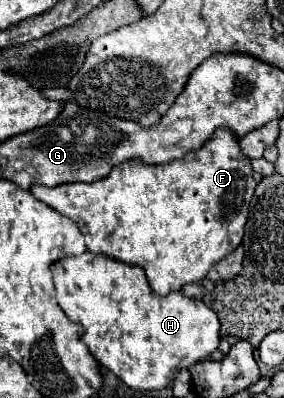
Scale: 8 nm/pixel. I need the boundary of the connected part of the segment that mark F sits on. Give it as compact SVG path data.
M217 129L201 149L193 150L183 159L173 160L167 165L125 161L123 165L111 169L105 179L93 183L63 183L57 187L31 185L29 191L39 201L77 223L91 253L141 267L151 291L163 297L171 291L179 291L187 283L203 281L207 271L217 261L241 245L255 185L251 161L239 153L239 143L235 137L231 137L227 129Z

